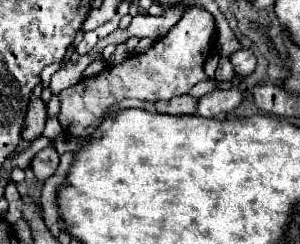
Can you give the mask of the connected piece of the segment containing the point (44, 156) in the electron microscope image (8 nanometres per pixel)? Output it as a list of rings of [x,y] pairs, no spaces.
[[[51,145],[45,147],[43,151],[39,151],[31,161],[31,169],[33,169],[35,177],[41,181],[49,179],[57,171],[57,167],[59,167],[59,153]]]

